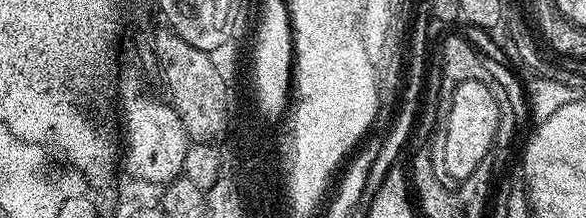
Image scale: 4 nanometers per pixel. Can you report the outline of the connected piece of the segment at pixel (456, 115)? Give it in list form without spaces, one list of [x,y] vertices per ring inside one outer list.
[[[481,79],[463,81],[454,91],[447,105],[449,116],[443,122],[443,128],[451,135],[451,153],[444,155],[449,171],[455,181],[465,181],[475,173],[487,155],[494,150],[497,130],[503,127],[503,112],[498,96]]]

